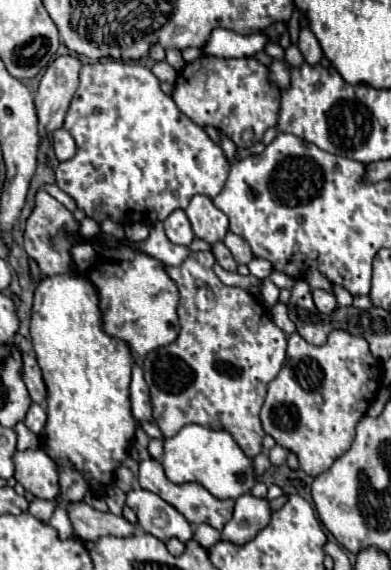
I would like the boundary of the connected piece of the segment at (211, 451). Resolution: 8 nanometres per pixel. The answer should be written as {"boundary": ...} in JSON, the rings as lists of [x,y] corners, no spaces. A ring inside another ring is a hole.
{"boundary":[[[188,424],[176,436],[164,440],[162,466],[170,482],[174,484],[196,482],[220,500],[238,498],[250,492],[250,488],[256,482],[252,460],[240,450],[234,438],[228,432],[216,432],[198,424]]]}

